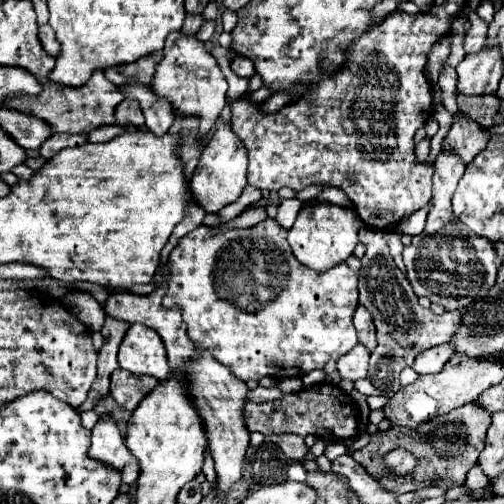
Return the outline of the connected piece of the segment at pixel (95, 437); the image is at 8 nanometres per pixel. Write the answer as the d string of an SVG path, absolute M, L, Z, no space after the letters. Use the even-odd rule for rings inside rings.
M111 413L101 415L95 427L91 429L89 455L119 469L123 473L123 483L133 485L139 477L137 459L133 457L133 453L129 453L129 449L125 449L125 439L119 433L117 421Z

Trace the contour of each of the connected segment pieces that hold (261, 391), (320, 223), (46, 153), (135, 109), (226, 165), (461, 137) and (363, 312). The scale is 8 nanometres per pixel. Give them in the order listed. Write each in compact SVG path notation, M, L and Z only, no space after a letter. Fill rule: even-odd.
M257 387L253 391L249 391L249 401L255 401L255 403L263 403L263 401L275 401L275 399L281 399L283 393L277 389L277 387Z
M307 203L297 215L295 225L289 229L289 245L295 257L315 271L327 271L337 263L343 263L359 243L359 227L363 221L355 209L345 209L331 203Z
M55 133L55 135L51 135L43 145L41 145L41 149L39 149L39 153L45 157L45 159L51 159L55 153L59 153L61 149L65 149L65 147L75 147L75 145L81 145L81 143L85 143L87 141L87 133L83 133L83 135L59 135L59 133Z
M125 99L121 101L121 105L117 105L115 109L115 119L119 125L143 125L143 113L137 105L137 101L131 101L131 99Z
M221 123L215 133L211 135L211 141L207 141L199 165L193 173L193 185L191 191L197 199L197 203L207 211L207 213L217 213L225 205L237 201L241 195L243 187L247 185L247 153L245 147L241 145L241 139L233 133L229 123Z
M455 117L455 123L449 135L445 137L443 147L453 149L457 155L463 157L465 163L471 163L473 157L487 145L487 141L489 141L489 135L475 121Z
M359 305L355 315L353 315L353 323L355 323L355 329L357 329L357 335L359 335L359 343L363 343L369 351L375 349L377 341L375 341L375 325L373 325L373 319L371 319L371 313Z

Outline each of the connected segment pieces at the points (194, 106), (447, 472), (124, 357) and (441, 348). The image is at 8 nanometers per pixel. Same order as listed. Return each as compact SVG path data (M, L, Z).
M183 31L169 33L169 39L165 39L163 59L153 75L153 91L163 99L173 101L177 115L197 115L201 119L201 137L211 131L227 103L227 79L217 59L211 55L211 51L207 51L203 41L199 41L195 35L185 35Z
M473 401L469 405L453 409L447 415L433 417L433 421L427 421L427 423L419 425L417 429L401 429L401 427L393 425L387 431L377 431L371 437L371 443L367 447L359 449L355 453L355 457L365 469L371 471L371 469L381 467L381 457L387 451L403 447L419 459L417 469L413 471L413 477L417 477L419 481L427 481L427 483L439 485L439 487L463 485L467 471L477 463L477 457L485 449L485 433L489 429L489 421L491 421L491 415L485 413L485 409L481 409L481 405L477 405L477 401Z
M133 323L127 329L119 345L119 365L135 375L153 375L157 379L169 377L169 363L161 337L141 323Z
M445 343L445 345L437 345L437 347L431 347L427 349L425 353L421 353L417 357L417 361L413 363L413 369L419 373L419 375L425 375L425 373L437 373L445 367L445 363L449 361L449 357L455 353L453 345Z

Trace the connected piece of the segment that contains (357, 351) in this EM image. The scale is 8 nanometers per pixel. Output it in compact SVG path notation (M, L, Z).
M357 345L339 359L339 375L349 381L363 379L367 375L367 365L369 365L369 351L363 345Z

